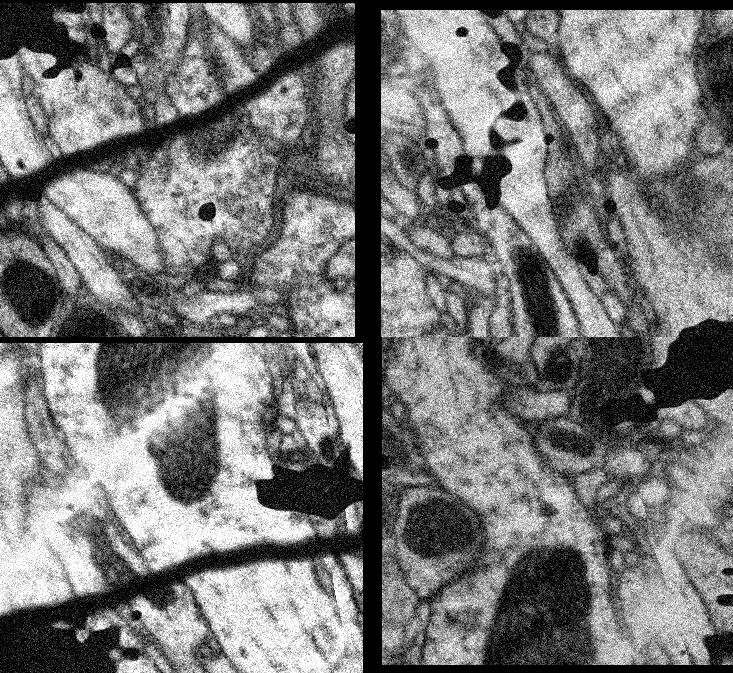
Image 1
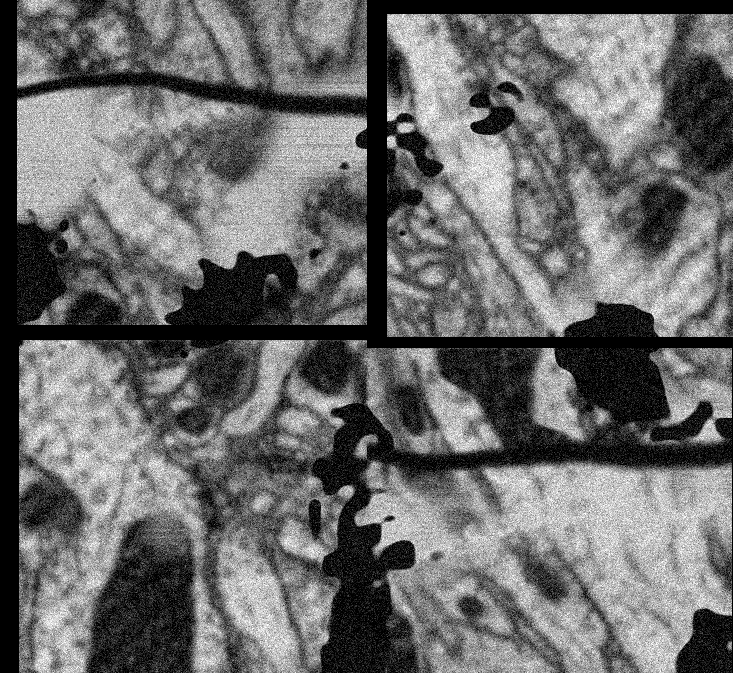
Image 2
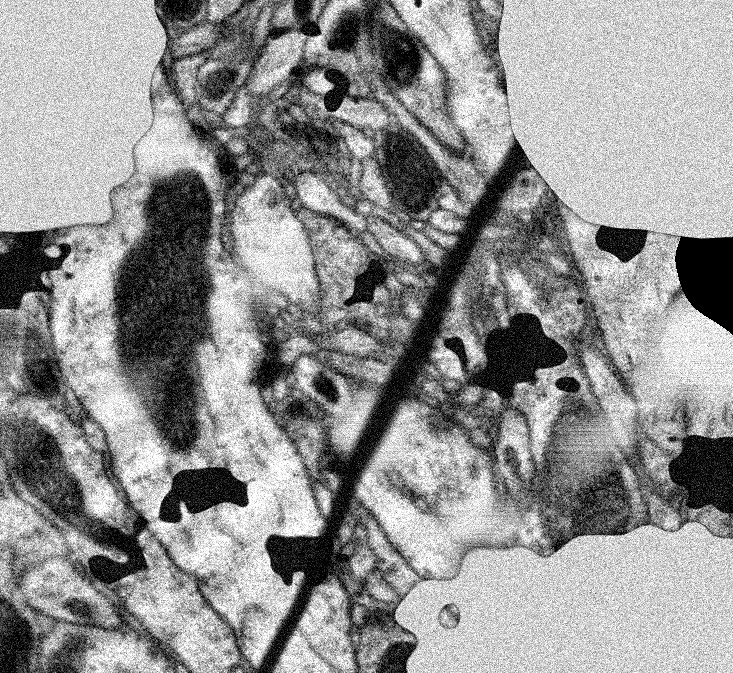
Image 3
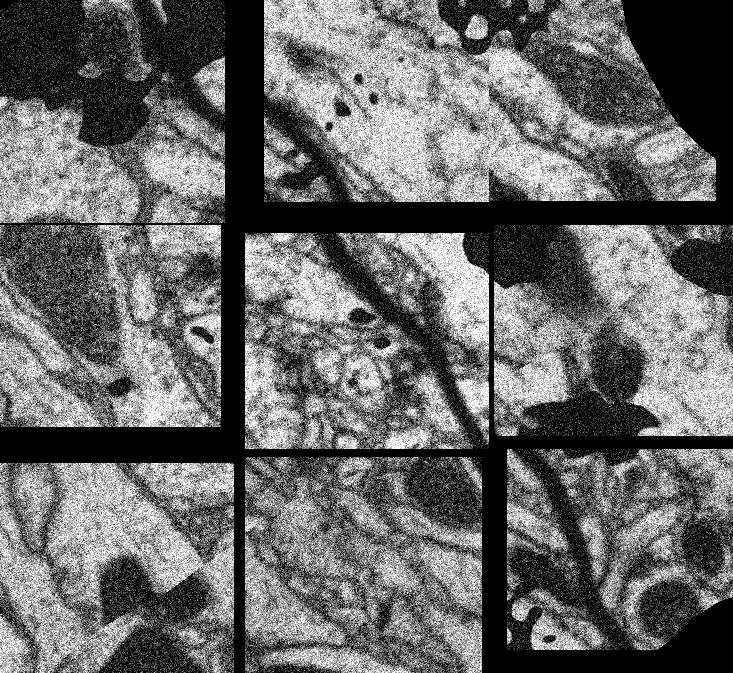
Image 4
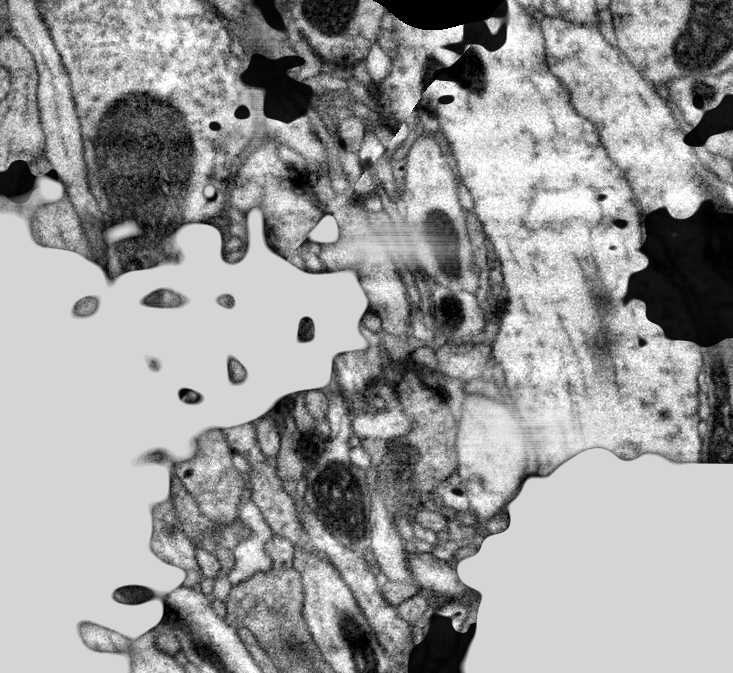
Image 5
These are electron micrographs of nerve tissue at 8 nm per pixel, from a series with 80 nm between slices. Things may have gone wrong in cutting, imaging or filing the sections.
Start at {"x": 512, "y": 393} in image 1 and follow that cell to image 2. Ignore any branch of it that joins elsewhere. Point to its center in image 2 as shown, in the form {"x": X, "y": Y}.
{"x": 166, "y": 380}

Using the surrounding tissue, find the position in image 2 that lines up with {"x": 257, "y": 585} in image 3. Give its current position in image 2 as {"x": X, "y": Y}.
{"x": 633, "y": 567}

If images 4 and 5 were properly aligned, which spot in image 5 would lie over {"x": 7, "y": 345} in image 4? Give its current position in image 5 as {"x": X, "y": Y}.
{"x": 62, "y": 215}

